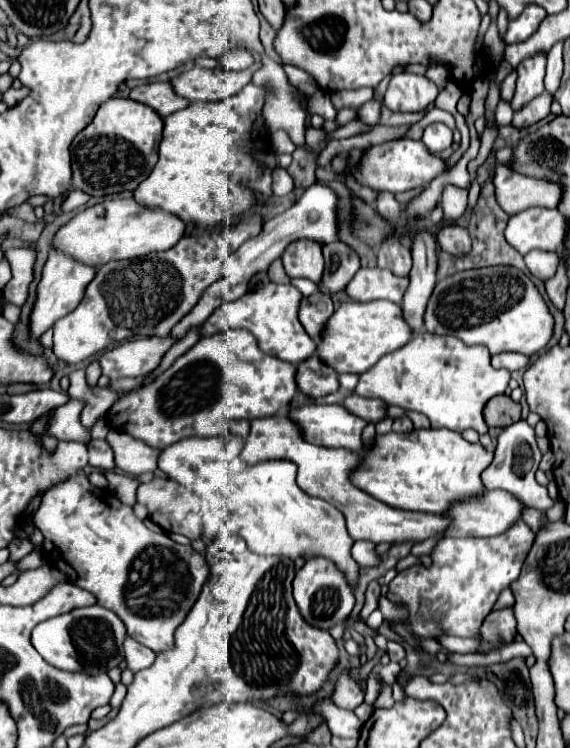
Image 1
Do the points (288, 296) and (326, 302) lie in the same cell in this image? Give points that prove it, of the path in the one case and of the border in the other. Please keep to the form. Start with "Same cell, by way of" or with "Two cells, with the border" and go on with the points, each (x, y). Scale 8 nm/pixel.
Two cells, with the border (304, 297), (303, 301), (300, 301), (299, 320), (301, 321), (303, 328), (307, 331), (307, 334), (309, 334), (309, 336), (316, 343)

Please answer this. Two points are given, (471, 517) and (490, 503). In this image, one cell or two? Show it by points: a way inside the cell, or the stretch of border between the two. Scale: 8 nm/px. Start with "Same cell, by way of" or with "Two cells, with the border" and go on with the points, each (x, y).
Same cell, by way of (480, 507)

